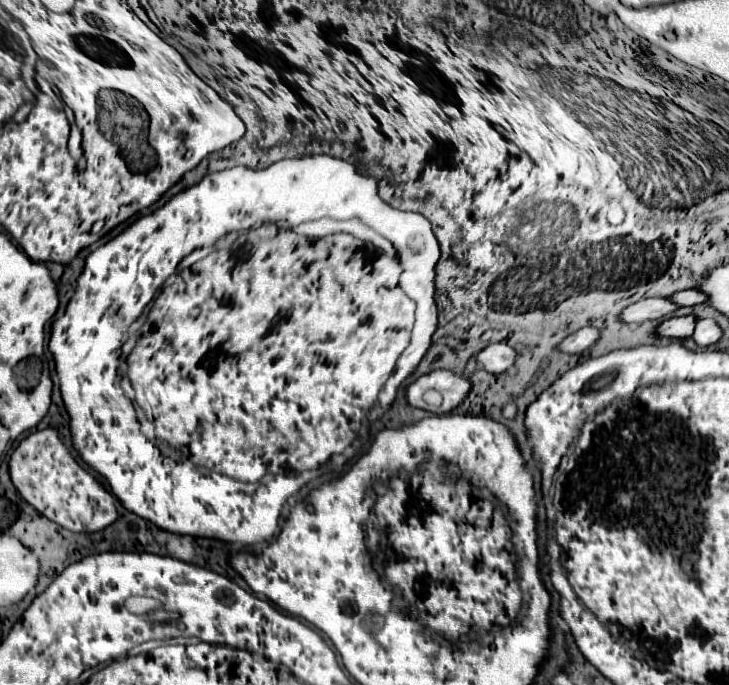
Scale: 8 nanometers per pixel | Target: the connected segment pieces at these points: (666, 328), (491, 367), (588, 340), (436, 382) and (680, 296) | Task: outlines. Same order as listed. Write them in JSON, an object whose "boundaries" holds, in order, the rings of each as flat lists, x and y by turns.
{"boundaries":[[[683,316,683,318,669,318,663,324,659,324,657,332,667,338,689,338,695,332,697,318,695,316]],[[503,342,491,344,477,354,477,362,481,362,481,366,495,376,509,370,515,364,515,358,517,358,517,352]],[[587,326,587,328,581,328,579,332,567,336,563,342,561,342,561,350,563,352,569,352,569,354,583,354,585,350,589,350,597,340,601,338,601,332,593,326]],[[435,370,421,376,407,388,407,400,415,408,423,408,431,414,453,412,471,392,471,382,451,370]],[[683,290,671,296,673,302,677,302,679,306,695,306,695,304,703,304,709,300,709,296,701,290]]]}

